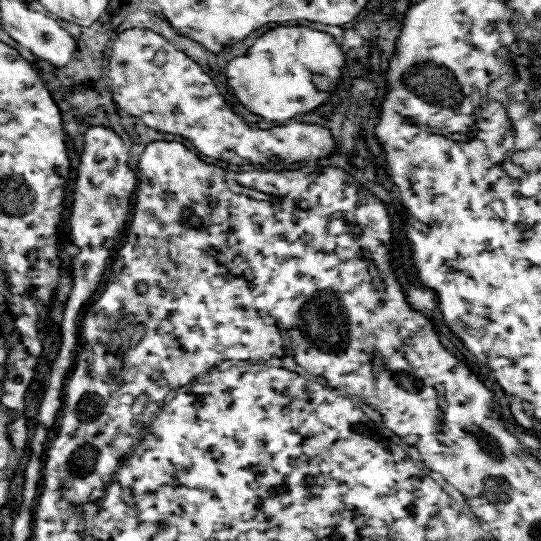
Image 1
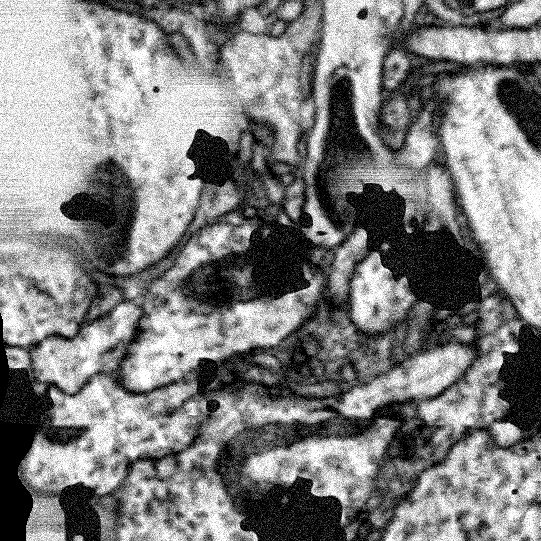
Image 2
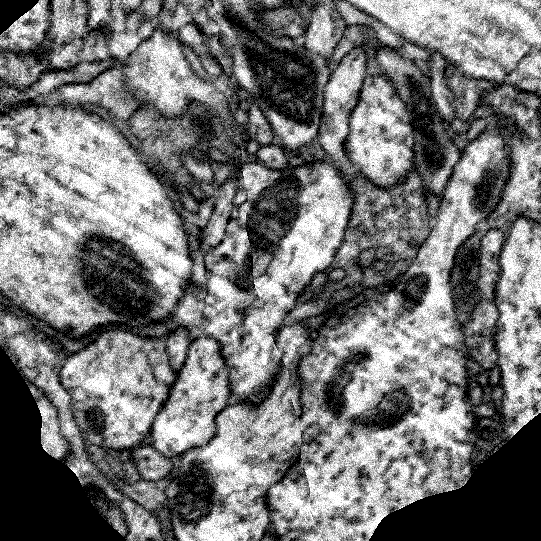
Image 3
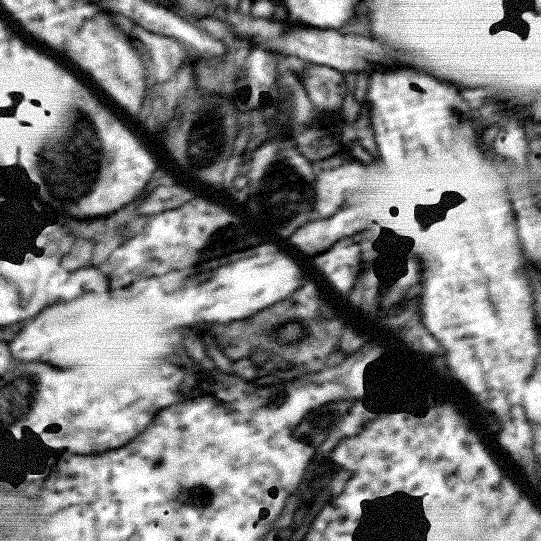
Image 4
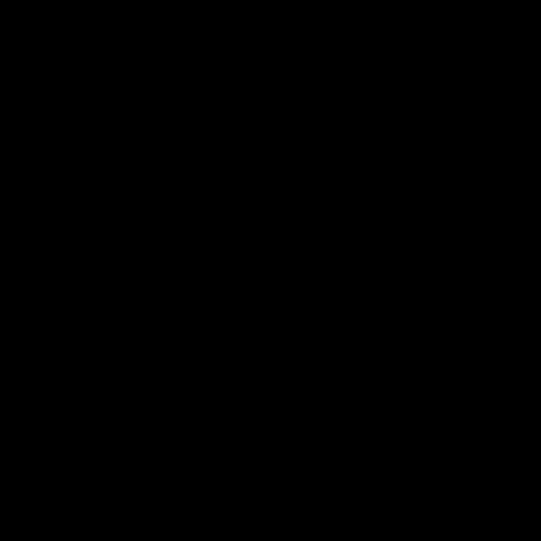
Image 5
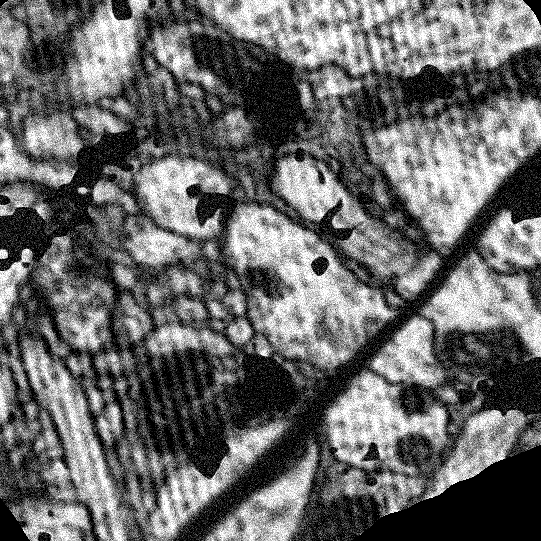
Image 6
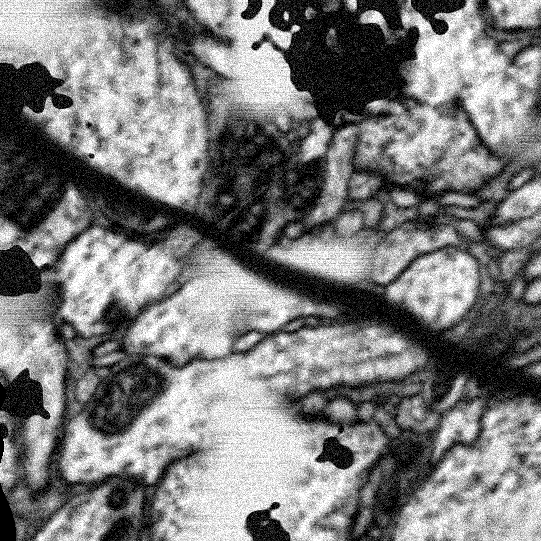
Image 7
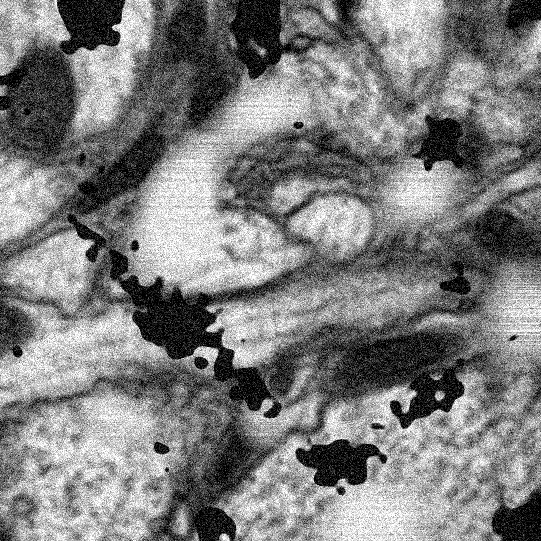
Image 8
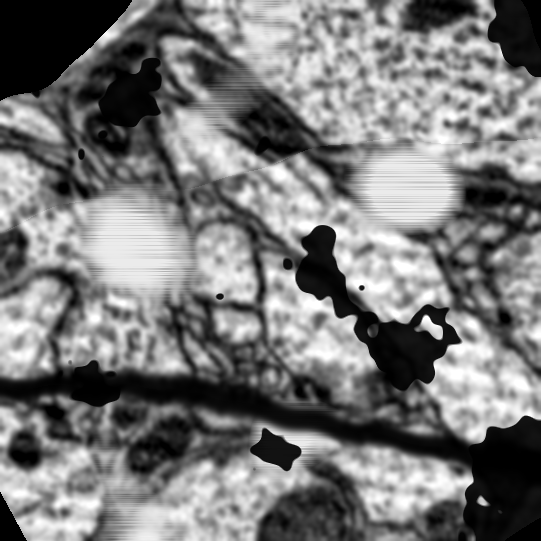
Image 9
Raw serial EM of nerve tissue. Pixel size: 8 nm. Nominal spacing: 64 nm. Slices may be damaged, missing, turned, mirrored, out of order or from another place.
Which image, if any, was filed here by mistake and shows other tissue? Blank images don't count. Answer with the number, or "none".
1

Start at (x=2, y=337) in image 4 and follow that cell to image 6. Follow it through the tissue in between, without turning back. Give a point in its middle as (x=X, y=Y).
(x=448, y=394)

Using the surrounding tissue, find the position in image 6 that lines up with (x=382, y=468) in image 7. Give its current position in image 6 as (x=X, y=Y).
(x=404, y=121)

